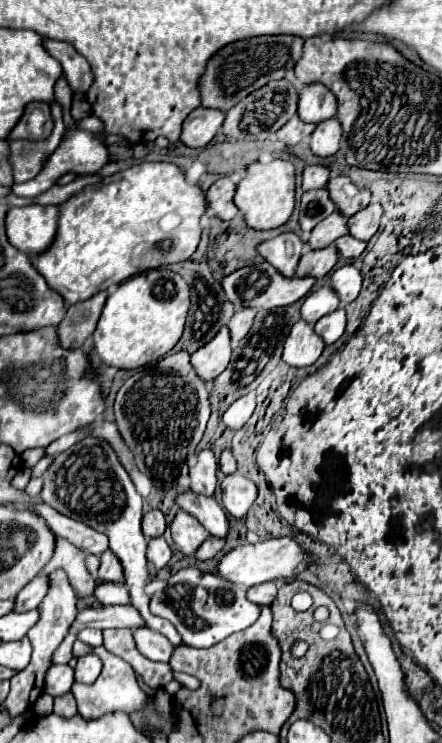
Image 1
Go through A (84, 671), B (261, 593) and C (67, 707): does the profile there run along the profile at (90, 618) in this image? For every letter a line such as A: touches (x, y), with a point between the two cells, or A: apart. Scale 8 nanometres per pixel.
A: apart
B: apart
C: apart

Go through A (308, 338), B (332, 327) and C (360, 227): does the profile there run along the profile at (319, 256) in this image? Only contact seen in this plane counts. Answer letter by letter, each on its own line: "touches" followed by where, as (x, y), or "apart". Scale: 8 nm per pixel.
A: apart
B: apart
C: apart

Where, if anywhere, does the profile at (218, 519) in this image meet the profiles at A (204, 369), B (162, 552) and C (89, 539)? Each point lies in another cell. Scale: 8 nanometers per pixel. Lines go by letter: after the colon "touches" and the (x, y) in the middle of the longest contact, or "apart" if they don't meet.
A: apart
B: apart
C: apart

